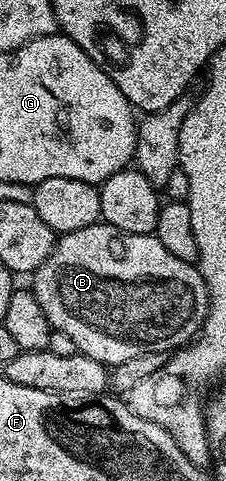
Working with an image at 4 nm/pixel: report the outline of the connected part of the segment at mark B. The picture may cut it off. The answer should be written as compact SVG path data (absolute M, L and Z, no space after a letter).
M104 224L79 228L79 232L60 235L54 241L51 256L47 256L47 260L43 260L43 264L39 264L39 268L33 271L31 281L33 281L31 289L35 300L39 300L39 306L43 308L43 316L47 316L50 327L71 336L77 353L91 356L91 360L104 362L109 368L123 364L123 360L132 360L134 356L143 356L143 352L165 354L184 347L200 335L201 326L205 323L205 317L209 311L209 289L203 280L201 271L194 263L179 260L179 256L171 256L171 252L167 252L167 248L163 248L163 244L159 244L156 233L128 234L119 228Z

